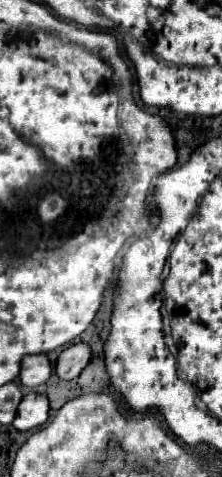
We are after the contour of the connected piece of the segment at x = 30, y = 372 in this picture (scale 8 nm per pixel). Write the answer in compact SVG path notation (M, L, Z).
M26 355L20 363L18 381L24 387L38 387L48 381L50 373L52 373L52 367L46 355Z

